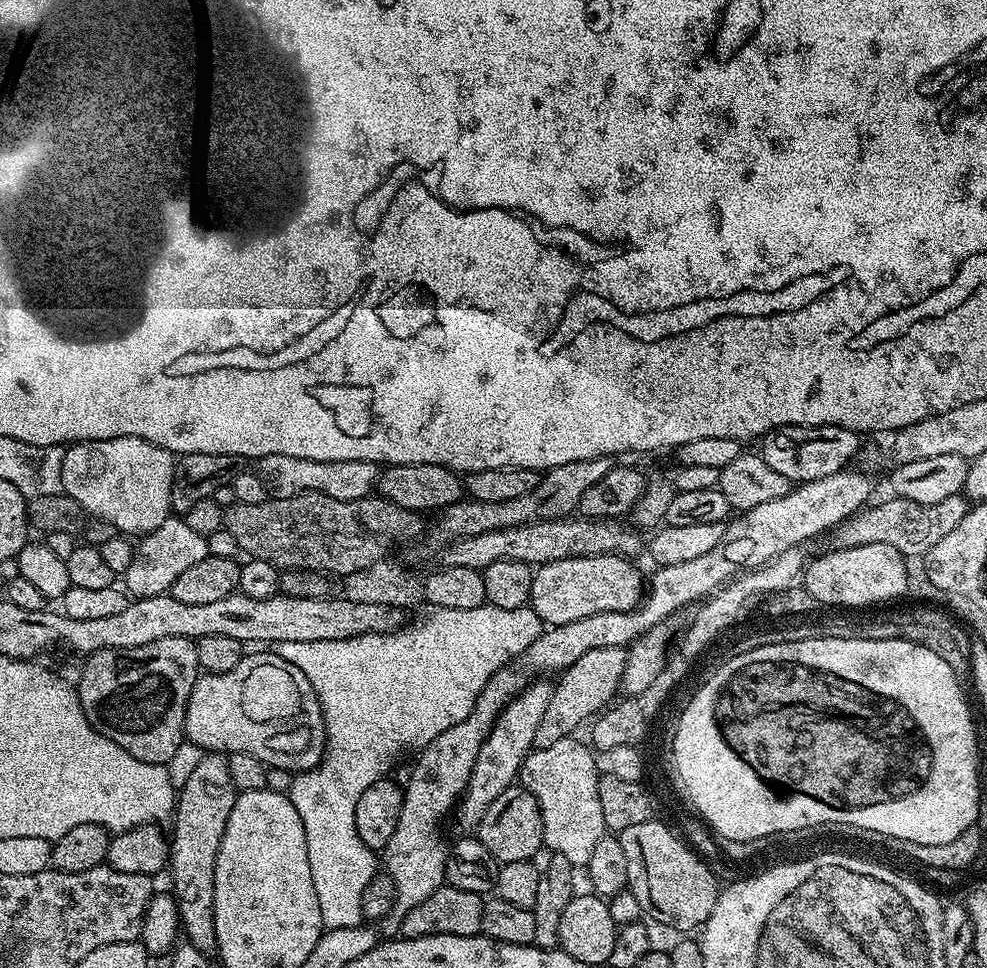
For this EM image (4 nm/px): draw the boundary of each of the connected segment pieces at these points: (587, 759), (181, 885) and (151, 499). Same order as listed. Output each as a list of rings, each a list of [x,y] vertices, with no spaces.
[[[572,736],[554,742],[554,746],[536,748],[528,753],[524,765],[520,767],[519,783],[534,798],[540,807],[544,823],[544,848],[549,853],[566,858],[573,866],[587,865],[590,853],[601,843],[599,840],[606,836],[604,819],[602,818],[602,802],[598,802],[598,786],[601,773],[596,772],[596,760],[593,749],[587,743],[576,740]]]
[[[204,754],[188,772],[184,785],[179,785],[171,817],[170,872],[171,891],[176,897],[176,913],[180,915],[182,936],[198,950],[216,952],[214,934],[214,866],[218,862],[218,846],[226,834],[226,818],[234,810],[237,791],[230,778],[227,759],[220,754]]]
[[[133,436],[82,440],[65,451],[62,462],[62,482],[66,495],[78,501],[89,517],[110,522],[120,534],[145,534],[162,525],[172,512],[172,479],[175,473],[176,460],[173,453]]]

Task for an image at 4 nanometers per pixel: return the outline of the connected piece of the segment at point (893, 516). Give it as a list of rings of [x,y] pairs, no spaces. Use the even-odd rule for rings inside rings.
[[[963,495],[942,498],[942,502],[937,504],[919,504],[899,498],[887,499],[881,504],[873,503],[871,506],[865,506],[853,516],[849,516],[831,533],[831,547],[837,549],[885,544],[894,546],[894,550],[898,550],[905,558],[911,556],[920,558],[930,550],[930,546],[934,546],[934,542],[950,534],[950,530],[954,530],[954,526],[958,526],[958,522],[966,518],[970,507],[969,501]]]

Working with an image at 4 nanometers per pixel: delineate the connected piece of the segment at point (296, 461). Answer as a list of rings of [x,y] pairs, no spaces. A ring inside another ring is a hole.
[[[270,454],[258,461],[258,471],[272,498],[290,498],[299,492],[321,492],[339,500],[357,500],[373,495],[377,487],[381,465],[365,460],[354,462],[314,462],[306,458],[290,458],[290,454]]]

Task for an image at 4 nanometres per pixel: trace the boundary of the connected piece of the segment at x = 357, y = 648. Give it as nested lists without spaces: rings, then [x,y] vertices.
[[[487,602],[474,610],[432,608],[417,624],[411,624],[396,632],[274,645],[277,656],[306,674],[324,715],[328,739],[324,744],[324,757],[309,772],[293,775],[290,799],[306,832],[310,876],[326,930],[346,929],[362,922],[359,915],[362,893],[378,874],[380,860],[375,849],[366,846],[357,836],[358,798],[362,798],[366,786],[385,779],[391,773],[388,771],[392,763],[407,748],[419,749],[438,738],[438,734],[450,730],[450,726],[458,726],[458,722],[465,720],[492,675],[500,668],[507,668],[546,630],[544,621],[530,606],[502,610],[502,606]]]

